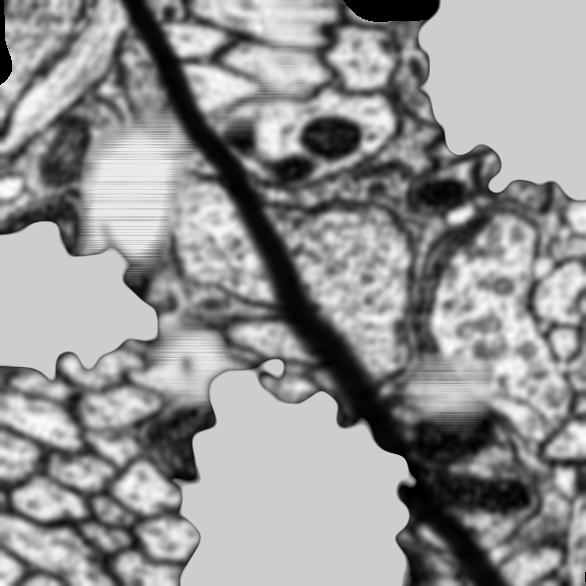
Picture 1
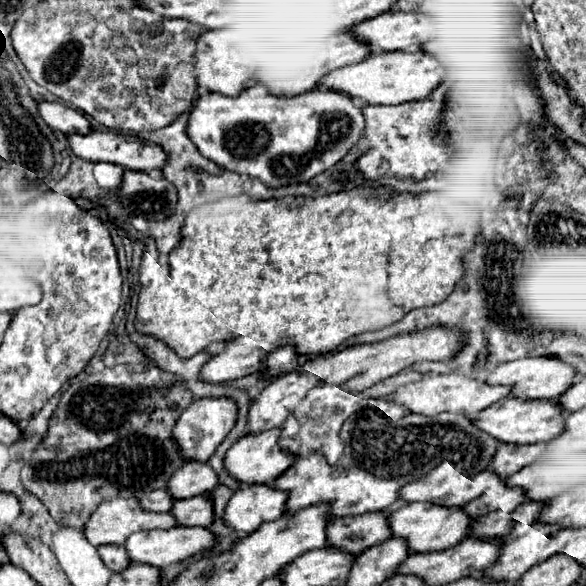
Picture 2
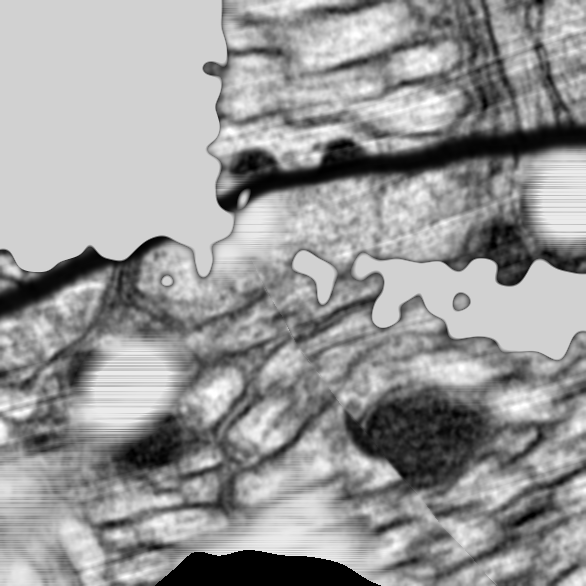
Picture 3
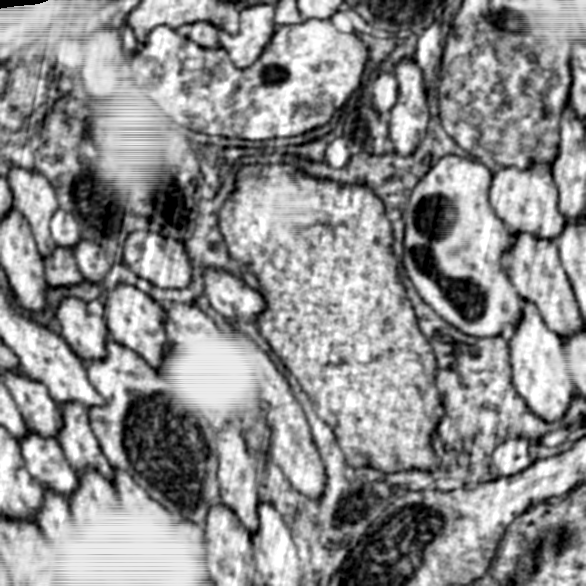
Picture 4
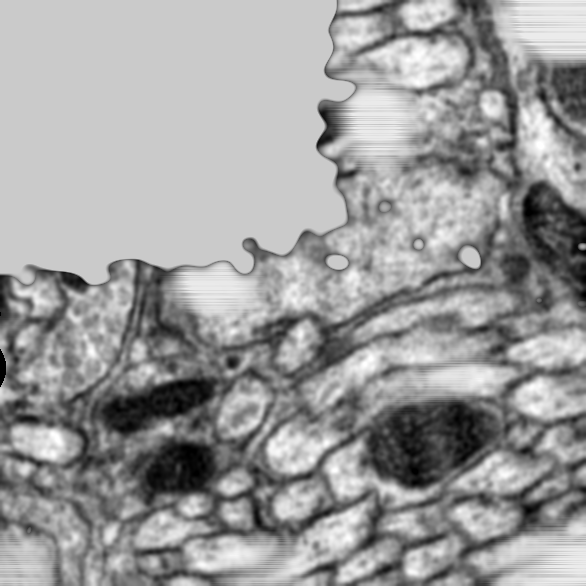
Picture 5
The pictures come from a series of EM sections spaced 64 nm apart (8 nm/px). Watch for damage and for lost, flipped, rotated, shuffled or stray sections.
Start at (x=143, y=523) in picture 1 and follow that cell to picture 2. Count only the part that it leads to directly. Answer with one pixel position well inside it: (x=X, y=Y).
(x=428, y=526)

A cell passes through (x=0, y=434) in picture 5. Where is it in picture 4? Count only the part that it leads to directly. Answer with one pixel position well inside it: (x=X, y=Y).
(x=112, y=14)

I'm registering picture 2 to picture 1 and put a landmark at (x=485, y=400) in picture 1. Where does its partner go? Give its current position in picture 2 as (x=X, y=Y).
(x=64, y=379)

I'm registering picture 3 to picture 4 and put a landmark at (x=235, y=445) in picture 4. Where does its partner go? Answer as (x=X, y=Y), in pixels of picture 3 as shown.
(x=434, y=360)

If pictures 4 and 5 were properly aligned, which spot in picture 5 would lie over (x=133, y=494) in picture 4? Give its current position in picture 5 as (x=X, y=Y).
(x=462, y=485)

